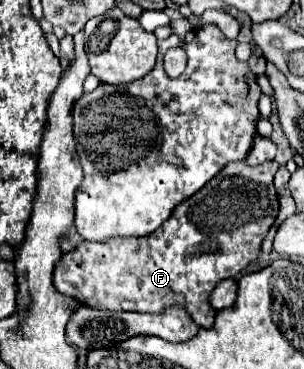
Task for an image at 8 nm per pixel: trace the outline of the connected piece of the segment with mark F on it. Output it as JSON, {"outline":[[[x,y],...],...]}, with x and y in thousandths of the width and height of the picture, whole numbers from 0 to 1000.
{"outline":[[[753,442],[714,485],[694,485],[648,528],[609,539],[569,566],[569,583],[503,637],[477,642],[372,642],[339,659],[273,653],[227,686],[214,686],[174,734],[174,772],[194,794],[240,805],[247,816],[306,837],[365,843],[451,843],[451,848],[530,848],[556,827],[602,827],[655,886],[694,886],[707,837],[688,832],[681,805],[714,767],[766,756],[813,718],[845,707],[859,659],[905,604],[918,550],[898,507],[898,474],[911,442],[859,442],[819,453],[813,442]]]}

